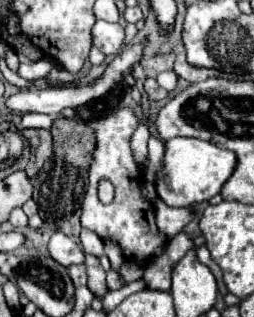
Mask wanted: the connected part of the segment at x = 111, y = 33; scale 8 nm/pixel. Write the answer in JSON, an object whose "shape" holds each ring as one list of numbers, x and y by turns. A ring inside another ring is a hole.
{"shape":[[96,21,92,29,92,41,94,41,94,47,98,47,104,55,116,55,122,49,124,29,118,23]]}

